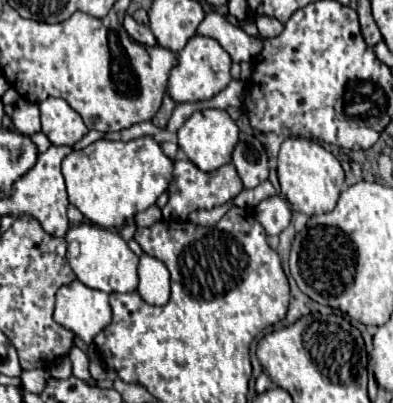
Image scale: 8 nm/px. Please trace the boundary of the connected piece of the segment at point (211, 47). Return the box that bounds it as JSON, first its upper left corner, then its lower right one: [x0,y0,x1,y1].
[168,34,232,104]

